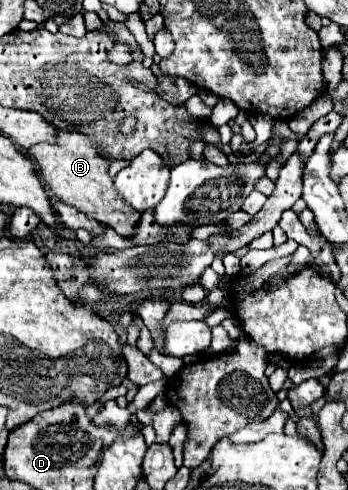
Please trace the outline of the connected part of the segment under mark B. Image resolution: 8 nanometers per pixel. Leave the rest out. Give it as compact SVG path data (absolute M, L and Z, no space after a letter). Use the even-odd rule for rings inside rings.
M57 130L57 144L37 144L29 150L29 154L39 164L43 182L59 200L77 208L87 218L113 228L119 236L129 238L135 234L135 226L139 224L141 214L127 206L127 202L117 194L113 178L107 174L111 160L101 156L101 148L91 138L79 132Z

